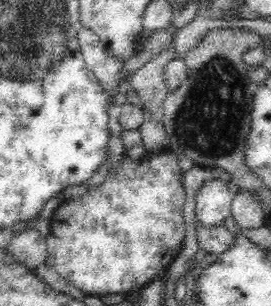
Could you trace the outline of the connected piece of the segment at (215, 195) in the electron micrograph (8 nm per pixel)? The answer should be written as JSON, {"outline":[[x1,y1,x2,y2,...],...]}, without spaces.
{"outline":[[221,179,204,183,197,193,195,220,205,229,223,226,226,218,232,215,232,198,234,196]]}

